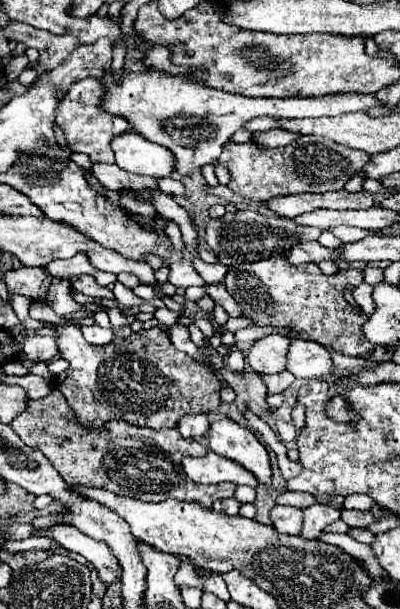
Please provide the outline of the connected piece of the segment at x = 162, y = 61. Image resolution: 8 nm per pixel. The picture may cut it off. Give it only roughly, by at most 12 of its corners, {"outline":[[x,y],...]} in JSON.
{"outline":[[167,47],[145,51],[145,63],[171,75],[185,73],[169,61]]}

